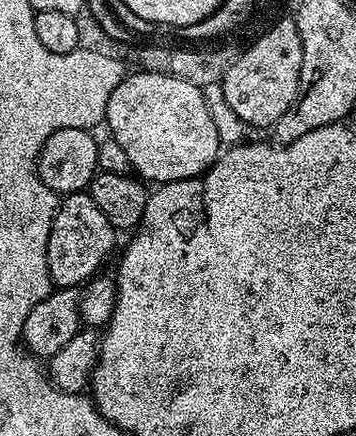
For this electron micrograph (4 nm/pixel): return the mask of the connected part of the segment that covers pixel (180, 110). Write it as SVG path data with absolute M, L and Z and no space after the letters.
M135 69L124 74L109 97L105 127L111 130L108 131L110 138L115 139L121 149L125 149L125 157L129 157L134 174L155 185L202 175L221 154L217 125L213 125L202 90L189 81L165 77L165 73Z

